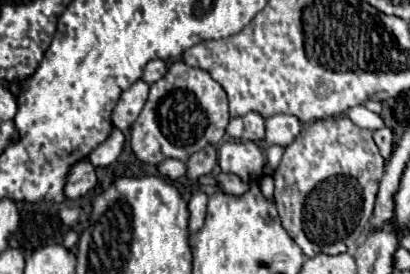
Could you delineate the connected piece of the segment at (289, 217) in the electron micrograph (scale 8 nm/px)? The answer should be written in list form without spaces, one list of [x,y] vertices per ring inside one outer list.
[[[327,117],[305,125],[303,131],[295,137],[295,141],[285,147],[283,159],[273,173],[275,203],[285,231],[307,257],[313,257],[317,253],[337,255],[343,251],[353,251],[365,227],[369,225],[369,217],[373,213],[375,195],[383,173],[385,161],[369,129],[361,129],[345,117]]]

